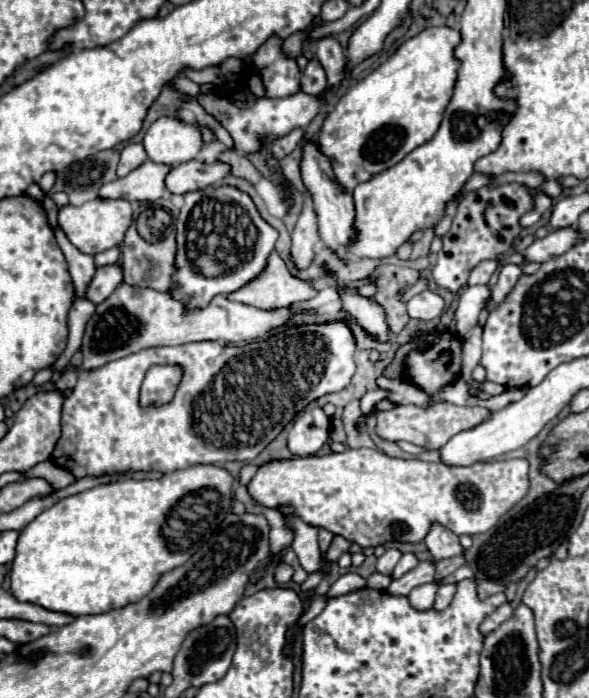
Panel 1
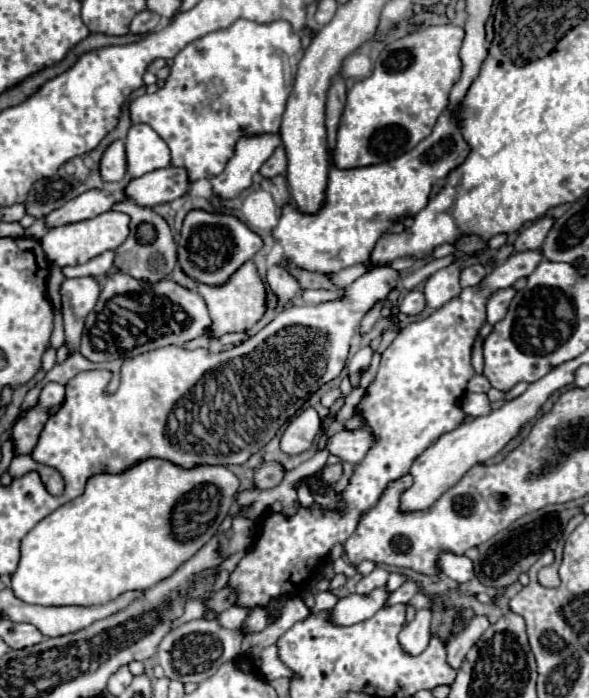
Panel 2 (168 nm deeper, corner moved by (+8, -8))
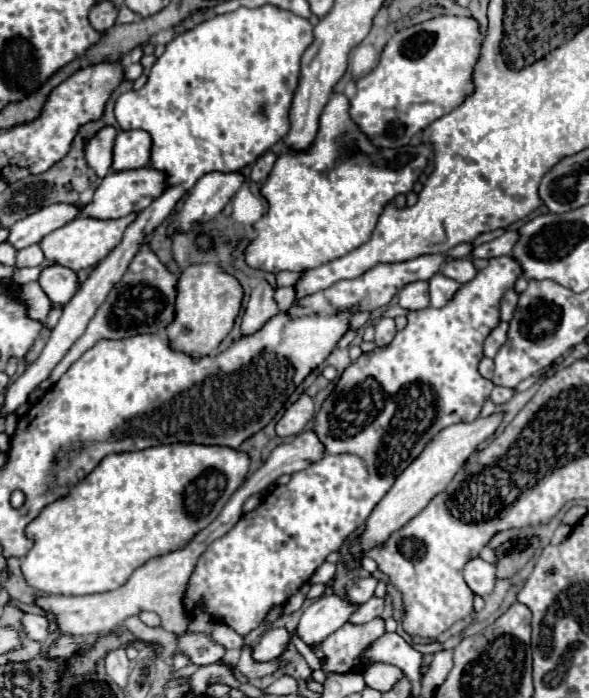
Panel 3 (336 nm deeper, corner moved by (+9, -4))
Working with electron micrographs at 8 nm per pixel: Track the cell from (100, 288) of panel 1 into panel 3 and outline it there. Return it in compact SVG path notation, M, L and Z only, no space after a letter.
M65 266L45 268L39 276L39 284L45 290L45 294L51 298L51 302L57 306L65 306L81 286L77 272Z

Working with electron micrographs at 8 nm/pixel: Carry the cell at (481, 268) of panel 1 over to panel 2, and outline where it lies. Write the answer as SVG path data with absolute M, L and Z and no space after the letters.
M466 264L460 270L460 286L476 286L486 276L486 268L482 264Z

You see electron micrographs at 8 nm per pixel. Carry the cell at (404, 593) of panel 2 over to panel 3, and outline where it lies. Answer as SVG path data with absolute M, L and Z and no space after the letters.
M373 596L369 602L365 602L365 604L359 606L359 610L349 618L349 622L353 622L353 624L369 622L369 620L381 616L383 606L385 606L385 598L377 598L377 596Z

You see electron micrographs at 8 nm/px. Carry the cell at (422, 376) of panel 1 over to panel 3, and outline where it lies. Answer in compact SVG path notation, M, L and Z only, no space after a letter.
M513 256L491 258L487 268L463 284L443 308L409 312L407 326L397 332L389 346L363 354L341 374L333 394L315 416L315 432L325 444L325 454L331 456L293 474L289 484L275 488L259 508L243 514L229 534L203 552L183 598L187 612L203 606L213 618L223 620L237 634L247 636L271 606L285 604L325 562L327 554L339 550L353 530L369 518L375 504L393 486L395 478L421 454L431 436L451 424L473 422L479 416L483 400L495 386L477 372L477 364L483 358L483 340L499 324L499 300L505 290L513 288L517 276L521 276L521 266L513 262Z

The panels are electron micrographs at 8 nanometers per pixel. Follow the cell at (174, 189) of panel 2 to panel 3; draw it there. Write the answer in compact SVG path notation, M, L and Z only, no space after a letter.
M151 166L141 170L123 170L121 174L109 172L97 186L93 202L85 206L83 214L107 220L127 216L129 212L141 212L145 210L145 206L149 206L153 200L161 196L161 190L165 190L165 174L161 174L161 170L153 170Z

